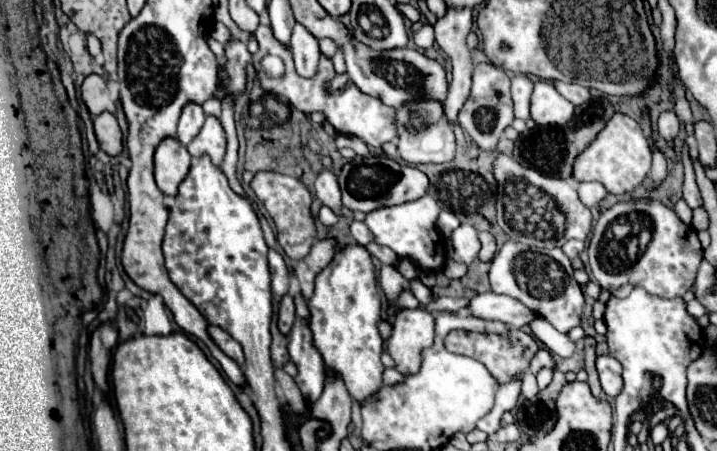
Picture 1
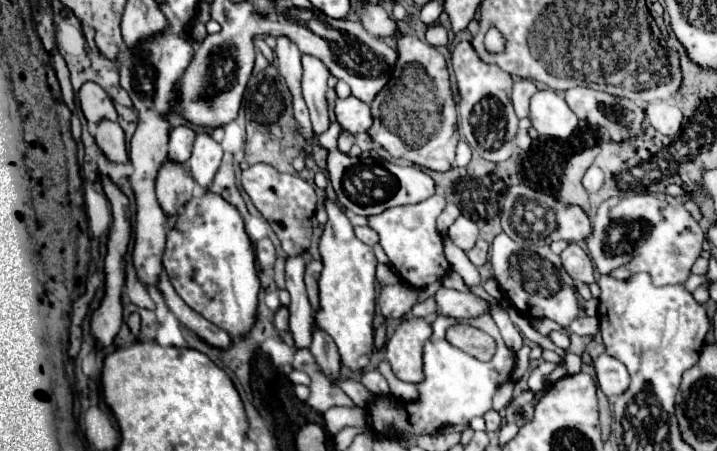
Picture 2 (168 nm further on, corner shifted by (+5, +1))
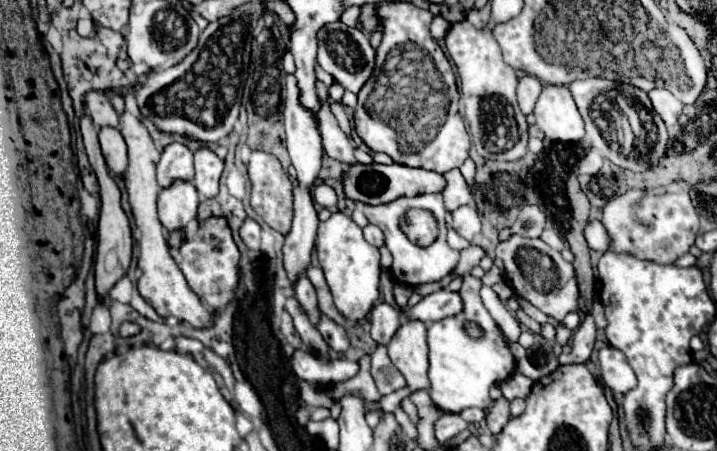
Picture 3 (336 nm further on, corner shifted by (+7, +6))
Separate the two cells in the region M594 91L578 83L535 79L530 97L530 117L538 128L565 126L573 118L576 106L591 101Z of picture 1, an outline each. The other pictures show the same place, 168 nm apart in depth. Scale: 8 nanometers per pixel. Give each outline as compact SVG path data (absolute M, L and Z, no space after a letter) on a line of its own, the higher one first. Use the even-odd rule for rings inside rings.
M535 79L530 97L530 117L538 128L565 126L575 110L576 106L559 94L552 81Z
M559 80L552 81L555 89L559 91L559 94L563 95L565 99L568 99L574 106L580 106L591 101L589 97L594 95L594 91L589 88L582 87L578 83L561 82Z

